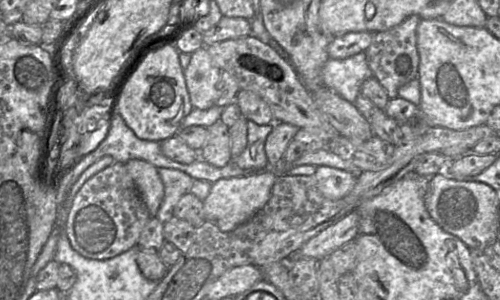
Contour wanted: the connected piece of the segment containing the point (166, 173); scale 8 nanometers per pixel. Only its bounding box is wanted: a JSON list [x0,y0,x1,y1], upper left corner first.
[156,168,194,224]

